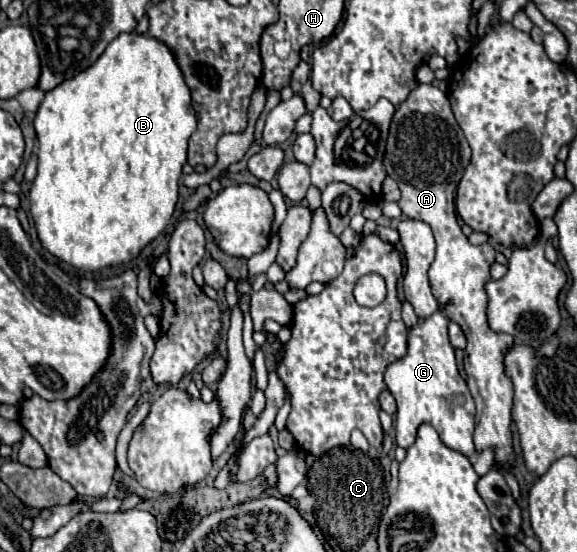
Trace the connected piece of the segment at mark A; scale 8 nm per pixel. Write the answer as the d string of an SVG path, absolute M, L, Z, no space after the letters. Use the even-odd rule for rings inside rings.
M418 84L410 92L408 100L404 100L404 104L400 104L396 108L396 114L394 114L392 124L390 124L386 154L384 154L384 168L386 168L386 174L392 180L396 180L398 188L402 190L402 198L398 202L402 214L408 218L426 222L436 236L436 260L432 262L430 272L428 272L430 288L432 288L434 298L444 308L444 314L448 316L448 320L456 322L468 338L468 344L464 348L464 370L466 370L466 382L470 380L468 388L470 388L472 398L476 402L476 414L474 414L476 450L480 452L484 448L494 448L496 464L512 464L514 452L512 452L512 432L510 432L512 416L510 416L510 412L512 412L514 392L512 392L512 380L506 376L506 368L504 368L504 352L514 344L514 338L508 334L490 330L488 320L486 320L488 298L484 292L484 284L490 280L490 264L496 258L496 250L490 244L480 244L480 246L470 244L468 236L462 232L462 228L458 224L456 206L454 206L454 192L456 192L458 182L460 182L468 164L470 164L470 146L468 146L464 132L458 126L452 110L450 110L450 102L448 102L446 94L440 92L440 88L436 88L434 84Z

